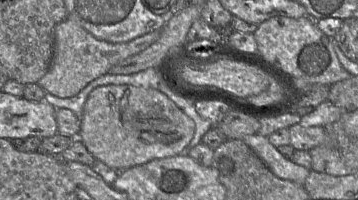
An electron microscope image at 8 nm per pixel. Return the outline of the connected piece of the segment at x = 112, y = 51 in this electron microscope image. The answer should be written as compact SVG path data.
M66 18L55 26L52 61L47 73L37 83L45 92L54 96L75 96L91 81L107 74L119 62L147 49L160 35L161 30L155 30L125 43L110 43L97 39L83 27Z

